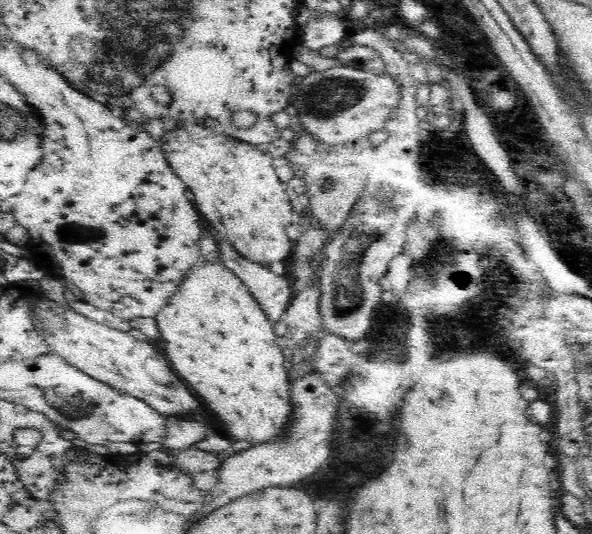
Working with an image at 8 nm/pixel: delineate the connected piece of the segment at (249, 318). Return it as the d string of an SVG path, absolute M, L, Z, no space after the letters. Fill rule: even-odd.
M212 253L206 254L205 264L190 272L190 276L155 317L160 335L158 344L166 352L174 372L184 382L192 384L190 390L202 400L202 406L208 408L216 420L228 422L228 434L232 440L246 440L250 446L258 446L278 442L286 436L292 404L288 390L290 374L284 364L289 364L291 358L284 358L286 350L282 344L282 350L276 346L275 330L262 307L250 296L246 286L232 272L228 272L228 268L224 268Z

